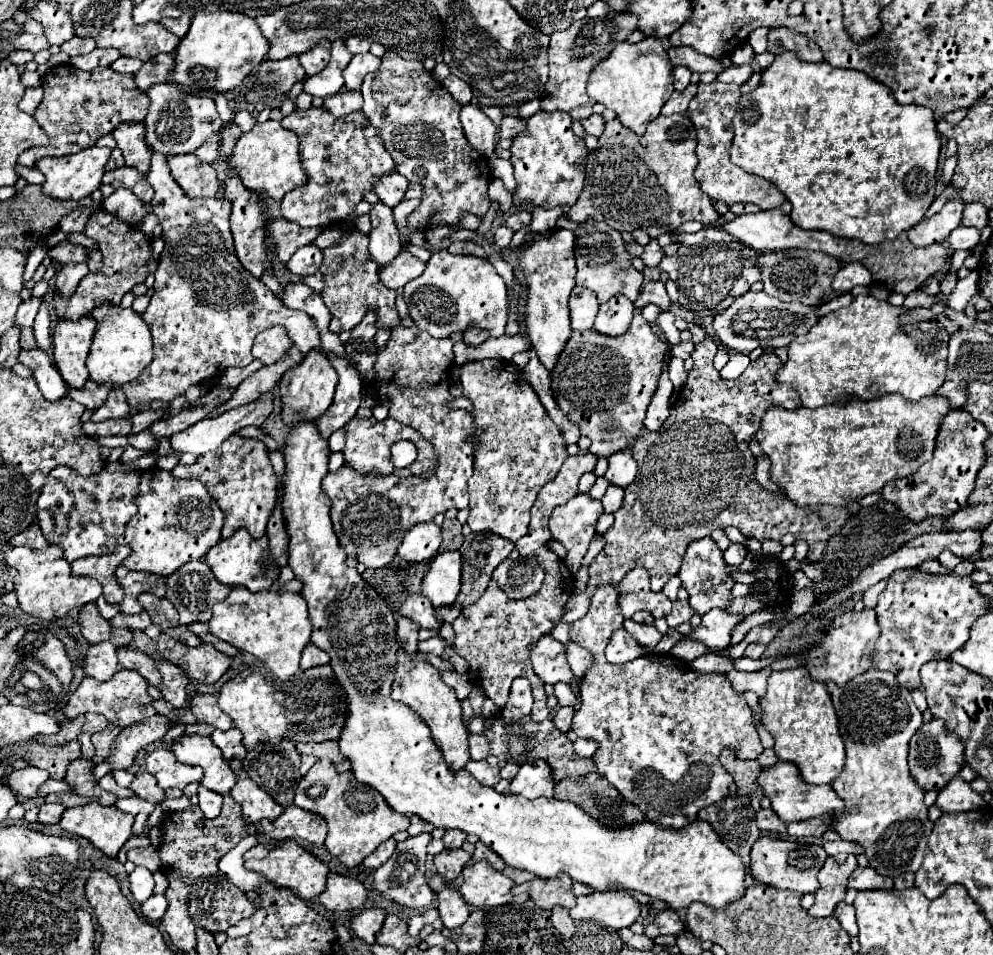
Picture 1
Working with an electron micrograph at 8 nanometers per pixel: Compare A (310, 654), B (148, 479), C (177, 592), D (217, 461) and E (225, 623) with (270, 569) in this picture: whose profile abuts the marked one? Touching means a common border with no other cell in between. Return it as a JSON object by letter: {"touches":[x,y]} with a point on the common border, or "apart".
{"A":"apart","B":{"touches":[212,547]},"C":{"touches":[215,577]},"D":{"touches":[247,531]},"E":{"touches":[252,591]}}

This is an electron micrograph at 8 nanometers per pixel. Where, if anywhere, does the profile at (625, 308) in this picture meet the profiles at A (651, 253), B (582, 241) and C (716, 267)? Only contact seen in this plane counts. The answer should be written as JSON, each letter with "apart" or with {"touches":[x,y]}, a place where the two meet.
{"A":"apart","B":{"touches":[621,295]},"C":"apart"}

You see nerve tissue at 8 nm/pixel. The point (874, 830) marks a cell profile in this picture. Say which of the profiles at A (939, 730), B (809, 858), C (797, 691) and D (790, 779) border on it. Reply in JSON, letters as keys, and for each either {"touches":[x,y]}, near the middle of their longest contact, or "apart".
{"A":{"touches":[908,761]},"B":"apart","C":{"touches":[839,730]},"D":{"touches":[839,798]}}

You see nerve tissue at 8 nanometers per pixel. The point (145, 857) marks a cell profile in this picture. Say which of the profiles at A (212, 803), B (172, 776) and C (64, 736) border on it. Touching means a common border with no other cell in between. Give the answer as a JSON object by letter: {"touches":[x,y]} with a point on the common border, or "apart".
{"A":"apart","B":"apart","C":"apart"}

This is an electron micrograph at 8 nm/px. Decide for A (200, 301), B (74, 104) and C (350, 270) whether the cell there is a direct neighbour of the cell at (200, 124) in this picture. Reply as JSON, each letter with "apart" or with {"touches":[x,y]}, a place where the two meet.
{"A":{"touches":[159,152]},"B":{"touches":[147,107]},"C":"apart"}

